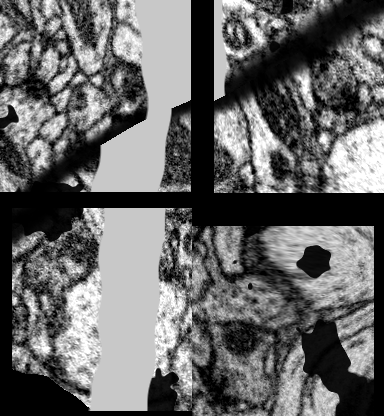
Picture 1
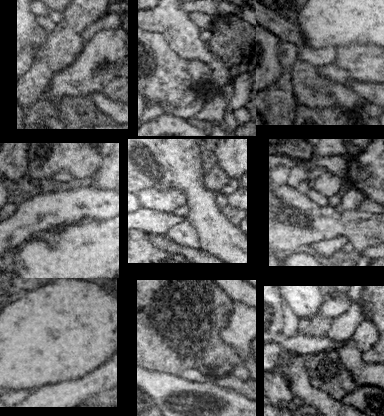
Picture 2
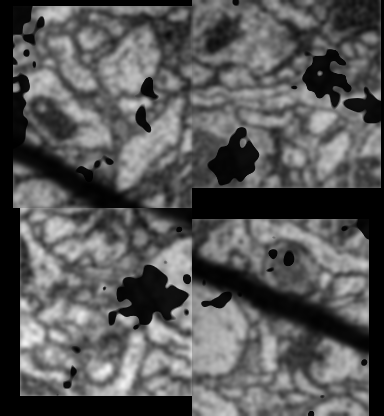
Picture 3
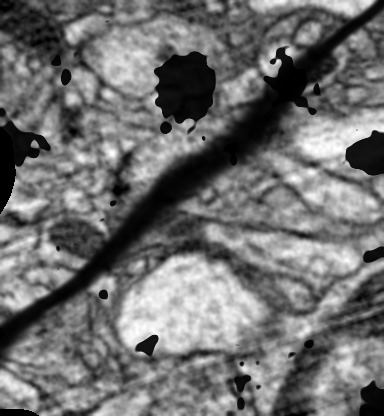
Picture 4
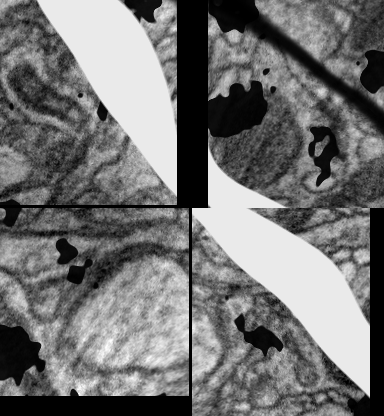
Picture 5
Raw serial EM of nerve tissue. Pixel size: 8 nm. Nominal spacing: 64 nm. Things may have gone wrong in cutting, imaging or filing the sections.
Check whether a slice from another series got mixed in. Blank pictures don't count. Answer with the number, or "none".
none

